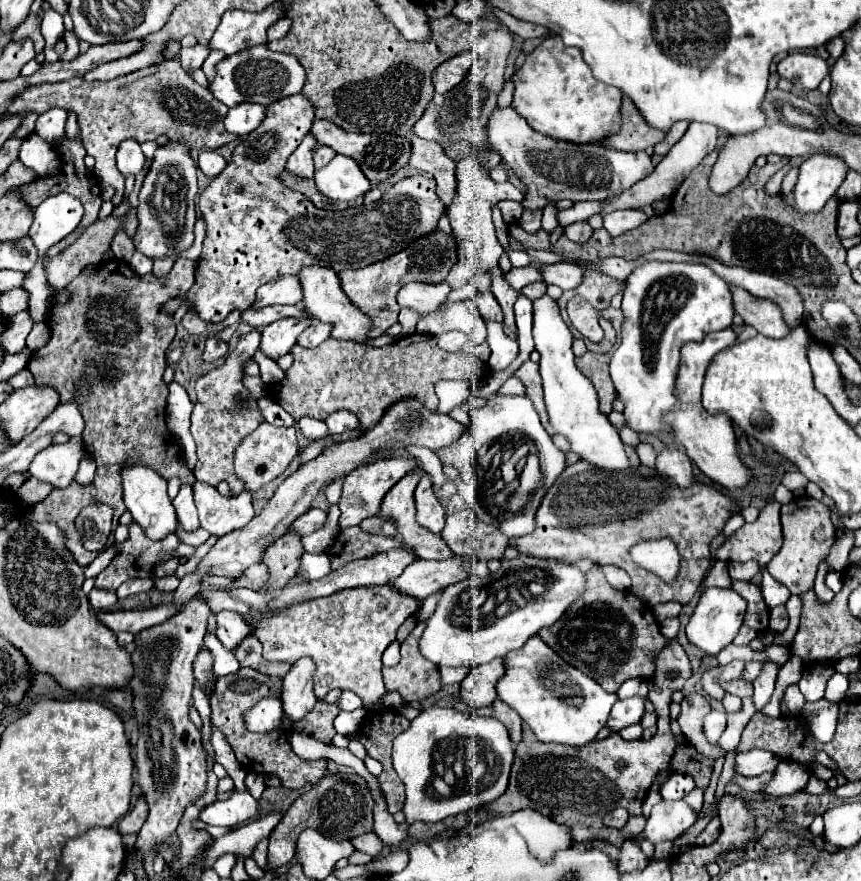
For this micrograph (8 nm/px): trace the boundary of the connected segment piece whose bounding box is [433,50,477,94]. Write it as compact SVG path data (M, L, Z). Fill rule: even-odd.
M465 50L461 54L449 58L447 62L443 62L433 72L433 86L435 86L435 90L441 92L441 94L445 94L453 86L457 86L467 76L467 70L475 62L475 58L477 58L475 50Z

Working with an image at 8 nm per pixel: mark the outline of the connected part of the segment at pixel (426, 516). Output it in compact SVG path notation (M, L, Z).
M423 476L415 488L415 520L433 532L441 532L445 526L445 510L439 504L439 500L435 498L433 490L431 490L431 478Z

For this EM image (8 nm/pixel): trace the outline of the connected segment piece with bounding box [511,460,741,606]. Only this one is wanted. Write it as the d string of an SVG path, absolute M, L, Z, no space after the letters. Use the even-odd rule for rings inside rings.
M575 462L571 466L565 468L565 472L555 480L555 484L551 486L551 490L547 490L539 510L537 510L537 528L533 534L511 540L511 544L517 546L517 550L521 554L531 554L531 556L539 556L539 558L559 558L559 562L577 562L577 560L591 560L599 566L619 566L623 568L631 580L631 592L637 594L637 598L641 598L643 602L647 602L649 606L657 606L663 602L679 602L679 604L687 604L693 594L697 592L699 584L703 582L709 566L711 566L711 542L713 538L719 536L719 532L723 530L725 522L733 516L741 512L741 502L737 498L731 496L721 496L719 490L715 490L711 484L705 484L701 480L693 480L689 488L679 488L671 478L661 476L655 468L649 466L639 466L639 468L629 468L629 470L605 470L605 468L597 468L589 462ZM659 538L671 538L679 550L681 556L681 568L675 580L665 582L661 580L657 574L637 566L631 556L629 556L629 548L633 548L639 542L645 540L659 540Z

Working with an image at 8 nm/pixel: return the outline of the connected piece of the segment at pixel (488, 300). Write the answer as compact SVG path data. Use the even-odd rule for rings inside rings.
M477 292L473 296L473 302L477 304L481 316L485 320L497 320L497 322L503 322L503 312L501 312L501 306L499 302L495 300L495 296L491 292Z

